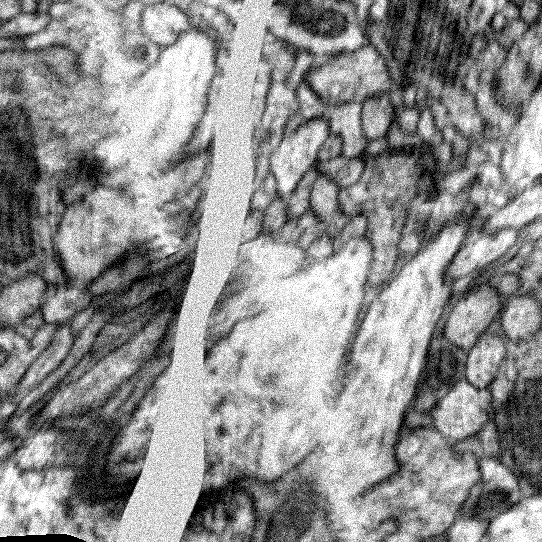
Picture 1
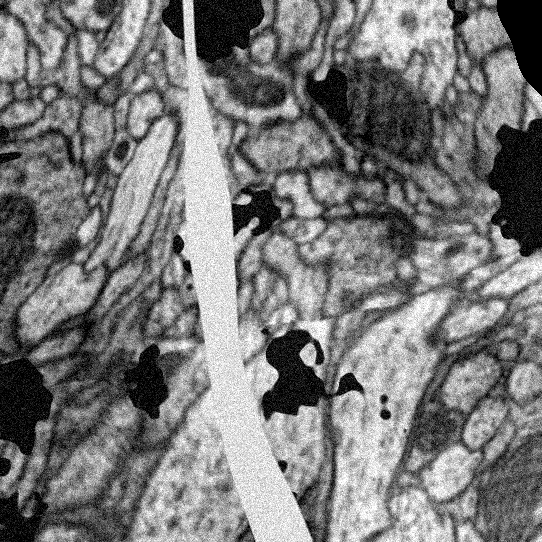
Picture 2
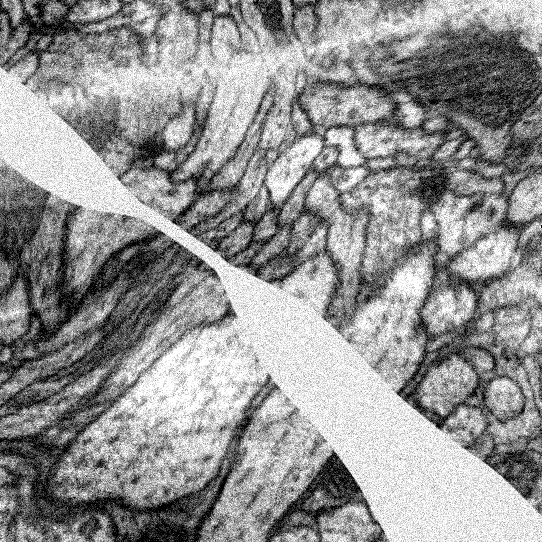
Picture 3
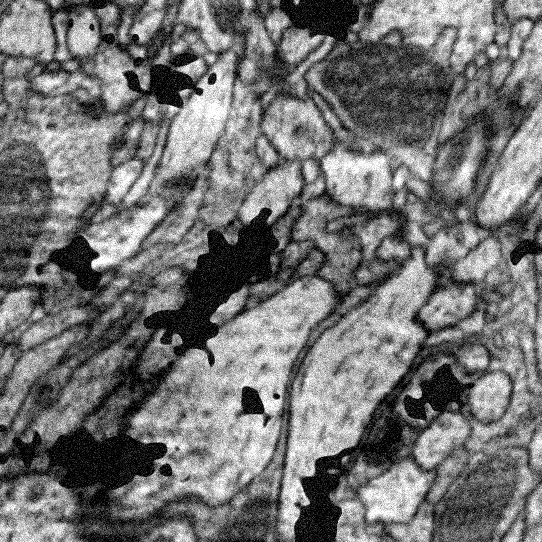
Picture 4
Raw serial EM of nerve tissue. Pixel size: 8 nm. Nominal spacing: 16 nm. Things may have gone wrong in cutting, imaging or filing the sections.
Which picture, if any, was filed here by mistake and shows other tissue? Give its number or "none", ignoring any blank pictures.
none

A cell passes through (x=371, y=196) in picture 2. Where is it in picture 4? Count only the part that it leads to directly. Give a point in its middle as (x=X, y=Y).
(x=354, y=182)

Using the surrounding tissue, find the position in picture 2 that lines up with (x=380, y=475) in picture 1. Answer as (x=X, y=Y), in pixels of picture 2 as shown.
(x=379, y=527)

